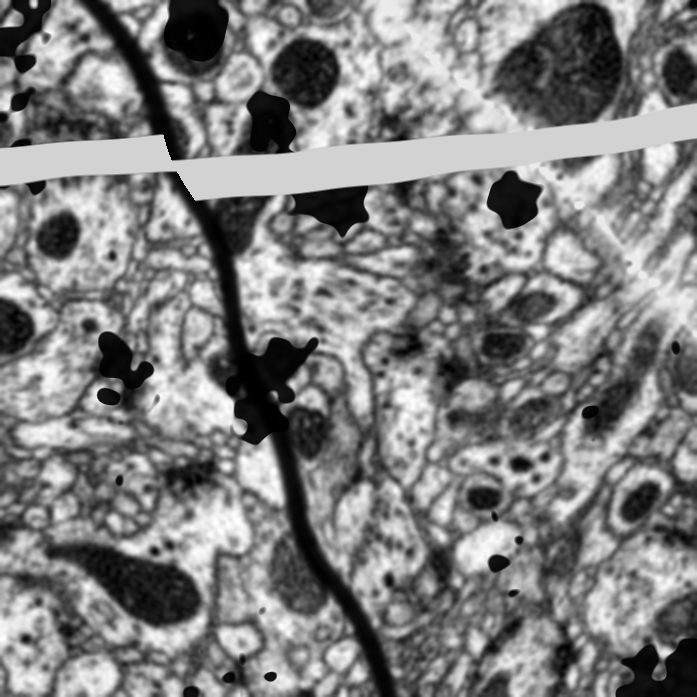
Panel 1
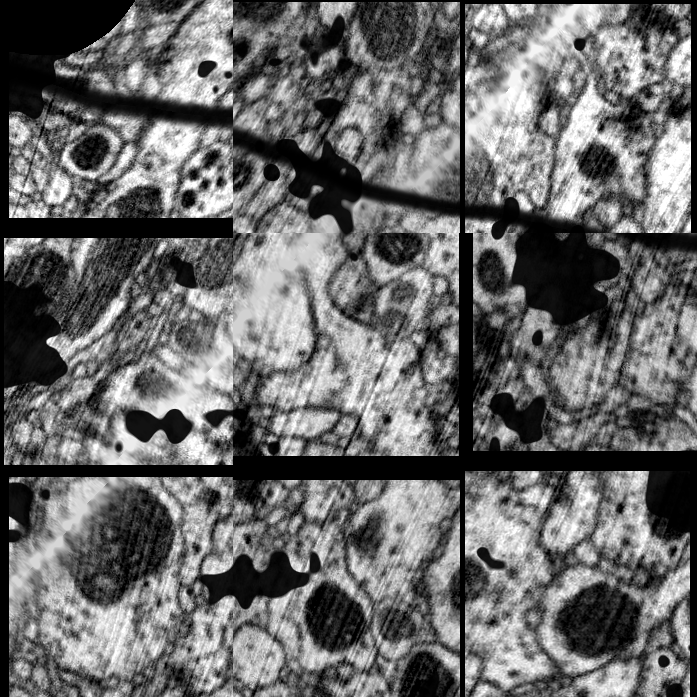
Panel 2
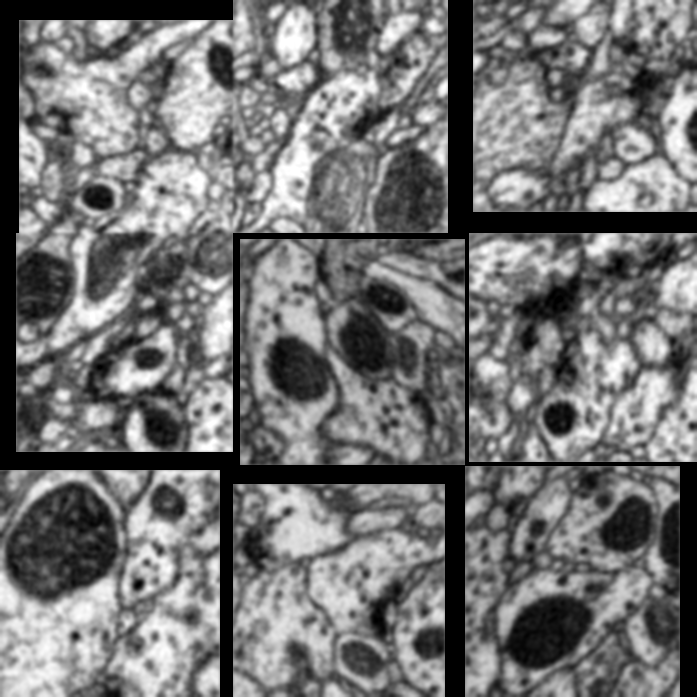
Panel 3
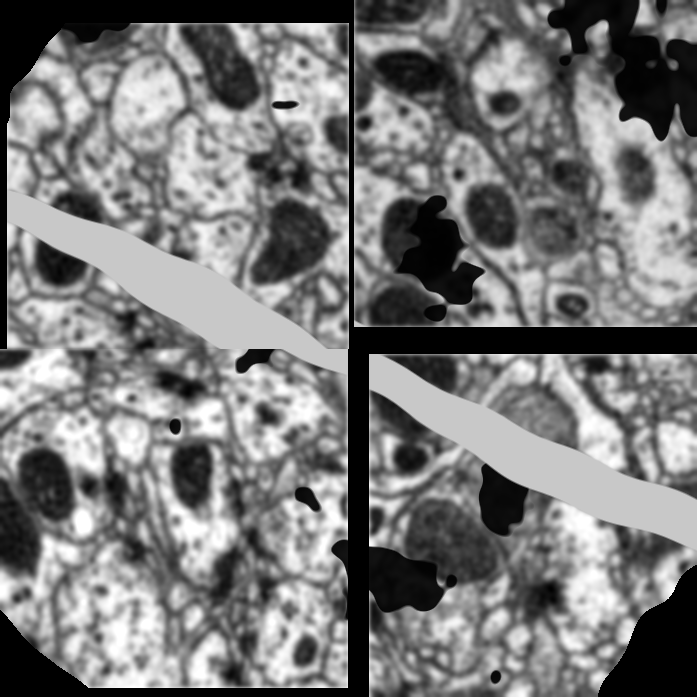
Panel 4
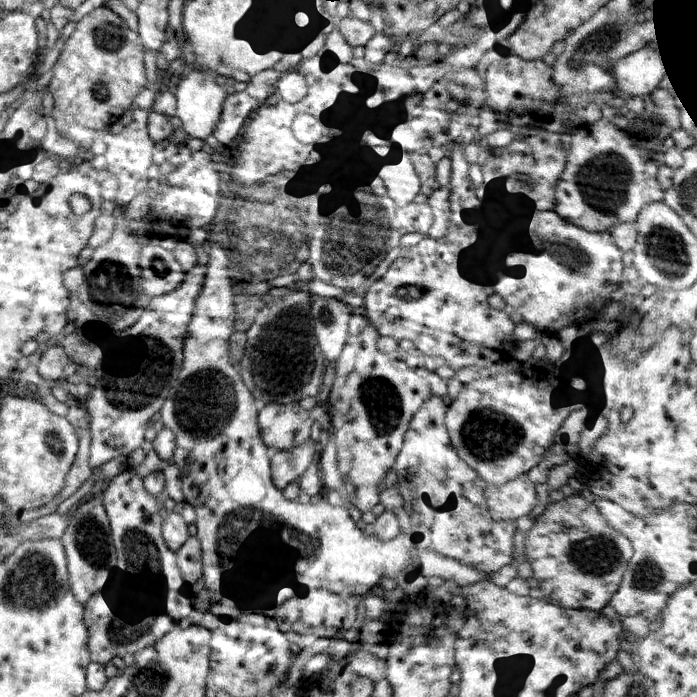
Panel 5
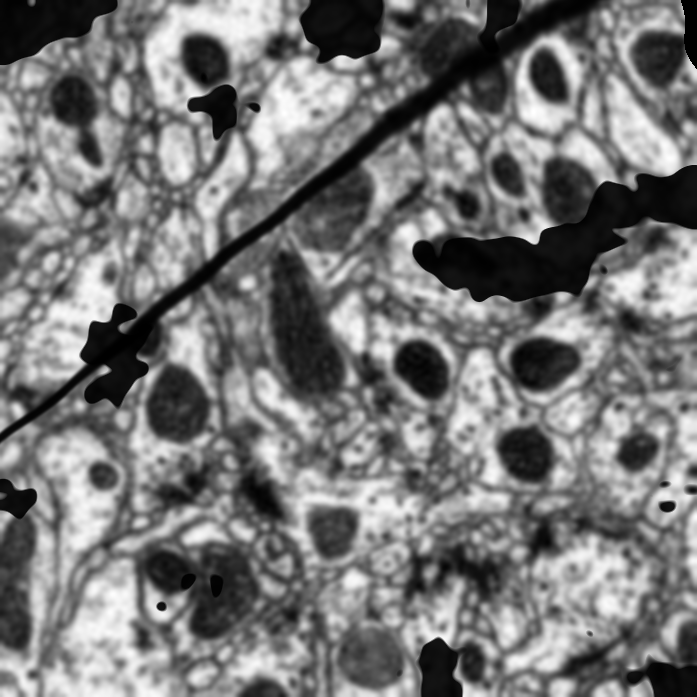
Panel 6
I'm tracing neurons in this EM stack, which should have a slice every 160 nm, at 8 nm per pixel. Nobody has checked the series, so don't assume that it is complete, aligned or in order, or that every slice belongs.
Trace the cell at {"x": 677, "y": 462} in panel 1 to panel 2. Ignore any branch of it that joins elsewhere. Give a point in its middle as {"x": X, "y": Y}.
{"x": 59, "y": 191}

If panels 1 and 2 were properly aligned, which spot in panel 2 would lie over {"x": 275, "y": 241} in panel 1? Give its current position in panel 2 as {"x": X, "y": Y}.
{"x": 361, "y": 449}

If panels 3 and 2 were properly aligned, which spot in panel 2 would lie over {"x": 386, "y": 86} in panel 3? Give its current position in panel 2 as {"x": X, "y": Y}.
{"x": 425, "y": 73}

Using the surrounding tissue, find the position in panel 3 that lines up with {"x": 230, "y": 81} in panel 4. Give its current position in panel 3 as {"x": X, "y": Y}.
{"x": 188, "y": 623}

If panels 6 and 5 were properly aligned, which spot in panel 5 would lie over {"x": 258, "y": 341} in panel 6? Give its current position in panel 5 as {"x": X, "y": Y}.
{"x": 243, "y": 328}

